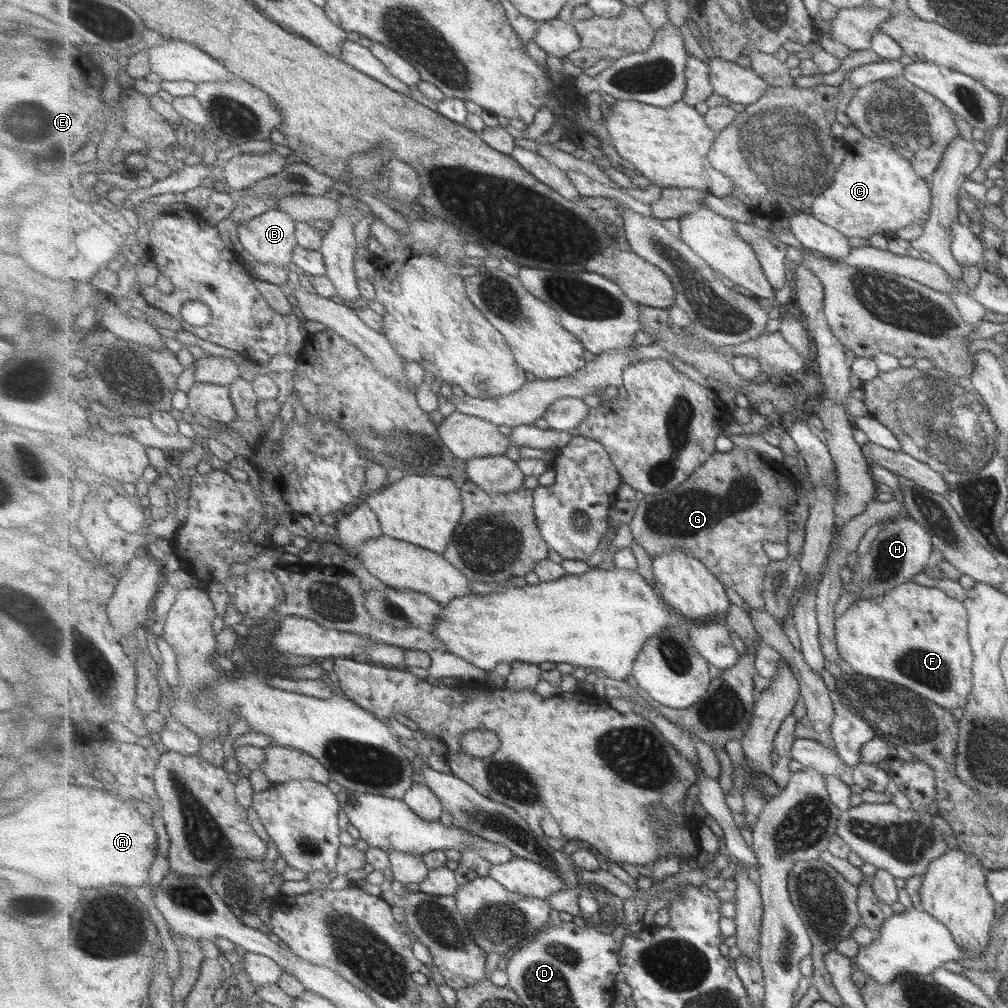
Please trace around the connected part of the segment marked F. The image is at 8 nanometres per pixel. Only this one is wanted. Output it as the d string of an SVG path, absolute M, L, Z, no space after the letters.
M906 582L884 595L859 599L836 618L836 639L842 658L854 672L871 679L882 678L932 700L944 709L963 706L971 688L972 652L966 635L963 602L951 598L940 588Z

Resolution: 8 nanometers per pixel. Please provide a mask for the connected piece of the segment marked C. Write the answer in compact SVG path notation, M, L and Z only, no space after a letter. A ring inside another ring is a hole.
M863 136L856 142L845 143L846 156L843 162L838 165L833 184L821 196L814 199L813 206L808 210L811 215L817 217L825 224L838 229L849 238L871 238L877 233L886 237L894 237L897 230L907 228L918 220L924 223L930 217L932 207L932 194L928 179L919 176L915 172L914 164L900 155L895 149L880 143L878 138Z

